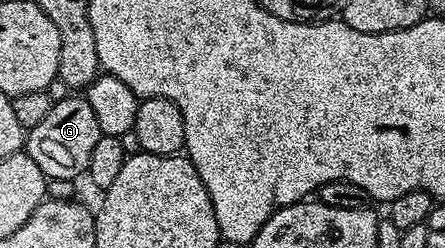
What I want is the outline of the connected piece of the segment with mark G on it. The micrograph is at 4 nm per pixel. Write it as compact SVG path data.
M68 94L66 99L52 103L47 114L41 121L41 125L30 128L25 135L25 150L37 165L47 175L48 180L70 179L78 180L78 175L82 176L89 165L89 156L93 154L93 148L97 146L100 137L100 129L97 121L97 114L94 113L90 101L86 97L80 97L78 94Z

